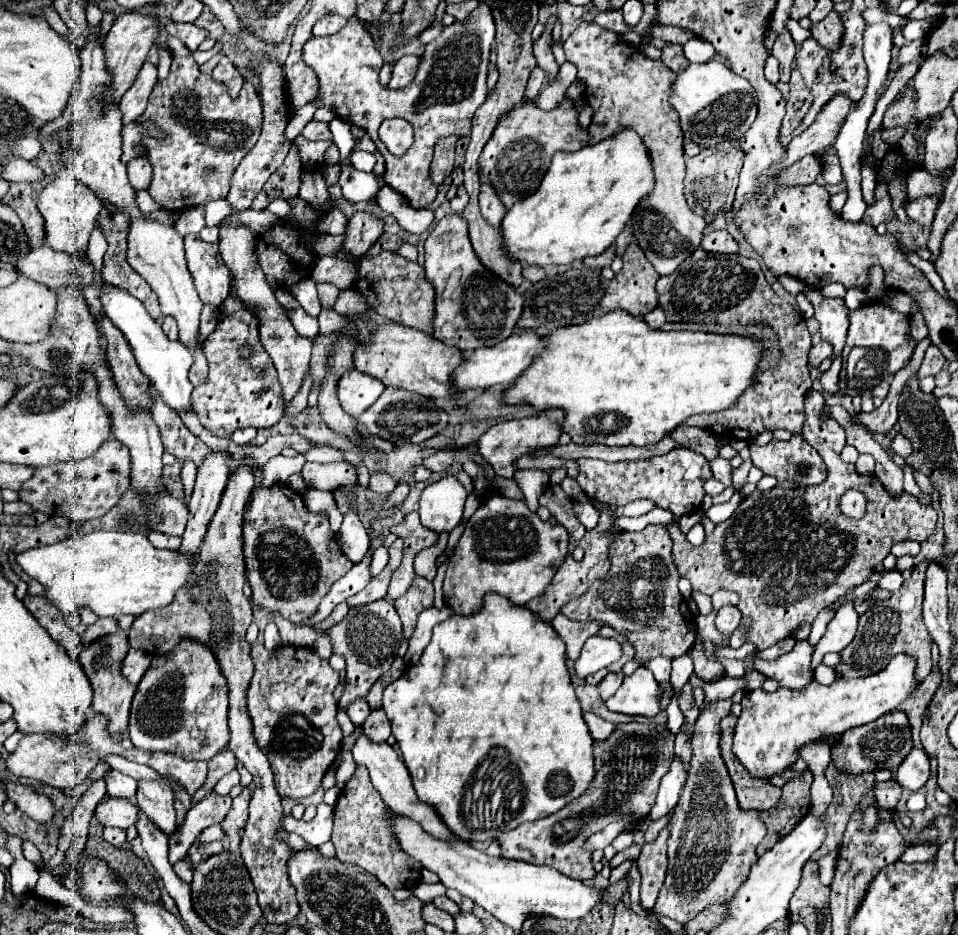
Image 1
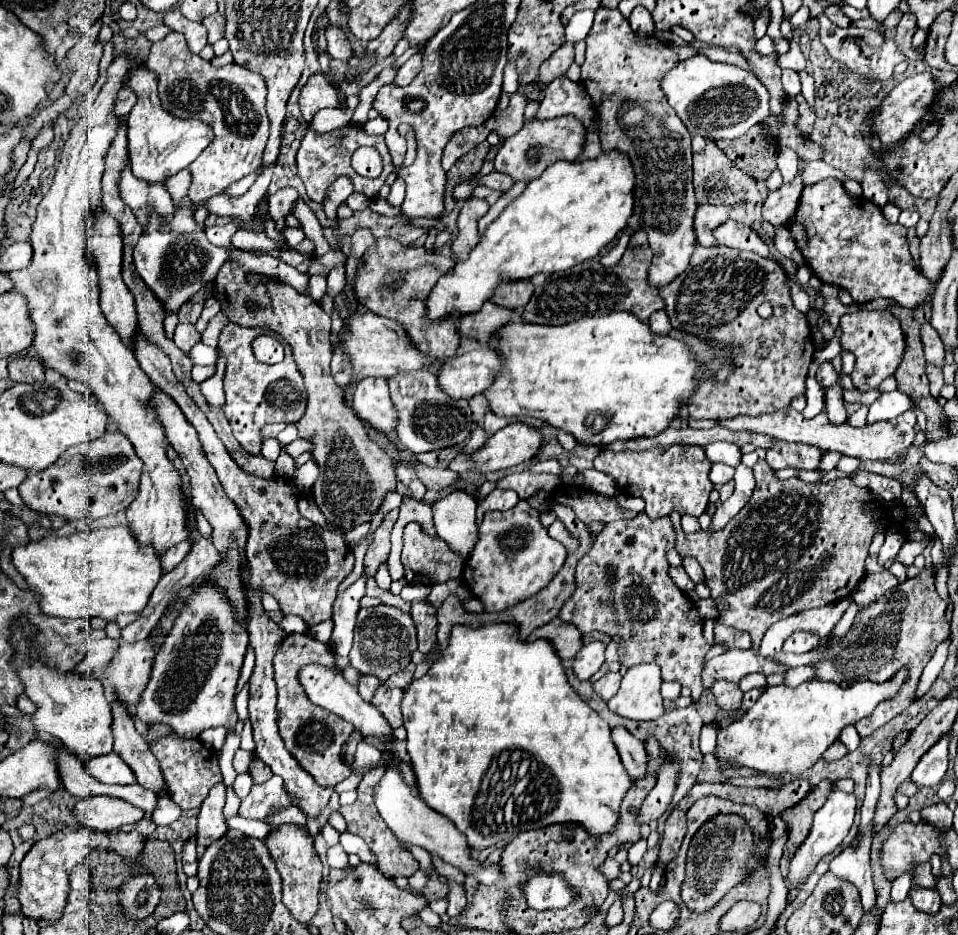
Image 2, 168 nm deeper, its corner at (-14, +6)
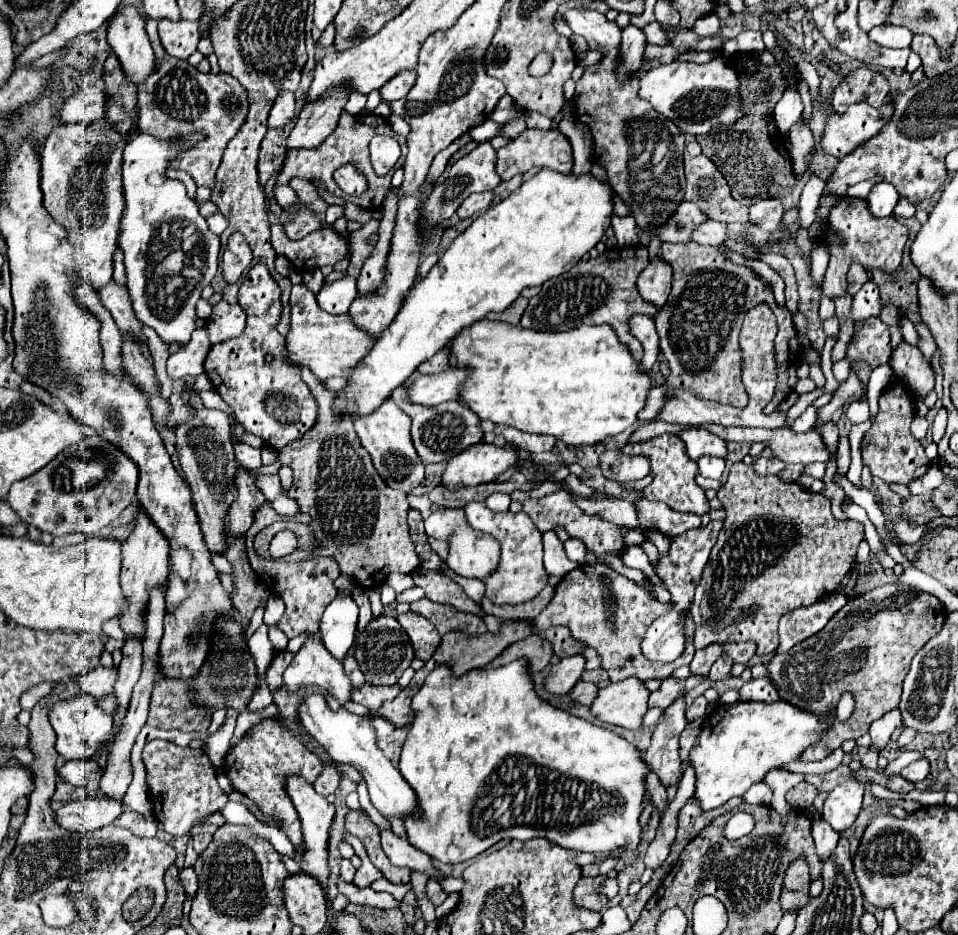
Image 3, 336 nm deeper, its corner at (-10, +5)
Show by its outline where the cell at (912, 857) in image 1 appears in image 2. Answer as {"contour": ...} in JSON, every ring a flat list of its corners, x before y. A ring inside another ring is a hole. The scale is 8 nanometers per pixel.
{"contour":[[904,873,893,882,891,887,890,899,893,902,904,900,908,896,910,887,911,876,909,873]]}

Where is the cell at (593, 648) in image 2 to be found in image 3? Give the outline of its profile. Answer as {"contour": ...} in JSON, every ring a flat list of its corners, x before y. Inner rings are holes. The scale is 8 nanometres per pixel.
{"contour":[[582,655,564,657,544,677,544,687,552,695,566,695,578,683,578,679,580,679,582,673,584,673,584,657]]}

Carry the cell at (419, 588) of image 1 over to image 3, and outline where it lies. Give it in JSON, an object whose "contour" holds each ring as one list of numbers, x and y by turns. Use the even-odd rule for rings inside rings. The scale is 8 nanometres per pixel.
{"contour":[[416,613,396,615,396,619,402,625,402,629,408,633,416,657,422,661,428,661,442,641,434,625,430,625,430,621,426,621,424,617,418,617]]}

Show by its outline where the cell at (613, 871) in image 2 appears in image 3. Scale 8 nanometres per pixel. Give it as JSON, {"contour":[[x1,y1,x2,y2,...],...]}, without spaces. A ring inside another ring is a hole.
{"contour":[[598,875,598,877,582,877,578,881,578,885,574,887,574,903,580,907,580,909,586,909,586,911,602,911,608,903,606,897,598,895,596,893,596,887,604,881,606,877,604,875]]}

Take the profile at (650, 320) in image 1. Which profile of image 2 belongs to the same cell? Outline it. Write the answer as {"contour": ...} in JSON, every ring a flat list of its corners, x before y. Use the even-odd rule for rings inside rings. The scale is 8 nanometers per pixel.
{"contour":[[658,310,650,316,650,328,652,328,652,332,658,332,658,334,670,334,672,324,670,324,666,310]]}

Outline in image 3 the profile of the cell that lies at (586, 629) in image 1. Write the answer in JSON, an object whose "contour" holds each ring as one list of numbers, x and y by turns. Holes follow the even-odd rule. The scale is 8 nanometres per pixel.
{"contour":[[530,635,522,641,508,645,484,669,494,669,494,667,502,667,502,665,516,661,516,659,526,659,526,663,530,663,528,673,536,673,536,671,542,671,550,663,550,657,552,657,552,645,544,639,540,639,538,635]]}

